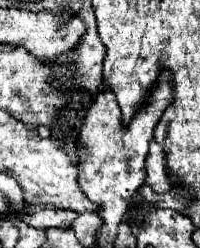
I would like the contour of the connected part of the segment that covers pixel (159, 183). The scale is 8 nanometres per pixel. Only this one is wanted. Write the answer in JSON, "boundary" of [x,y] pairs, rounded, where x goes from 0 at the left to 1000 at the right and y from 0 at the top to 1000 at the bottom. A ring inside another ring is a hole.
{"boundary":[[[755,573],[735,645],[725,645],[725,742],[745,742],[775,774],[815,782],[845,766],[845,726],[825,718],[825,621],[805,621],[805,589]]]}

